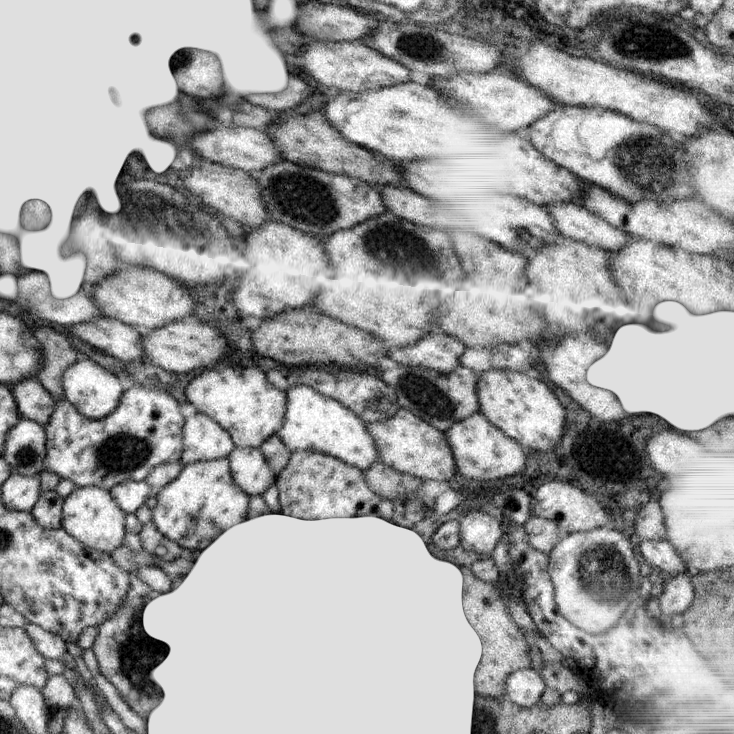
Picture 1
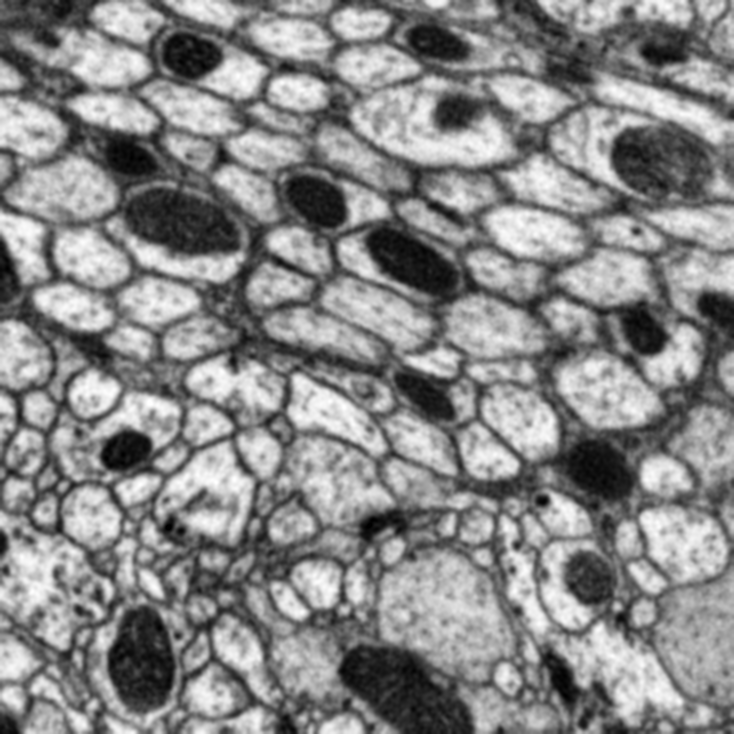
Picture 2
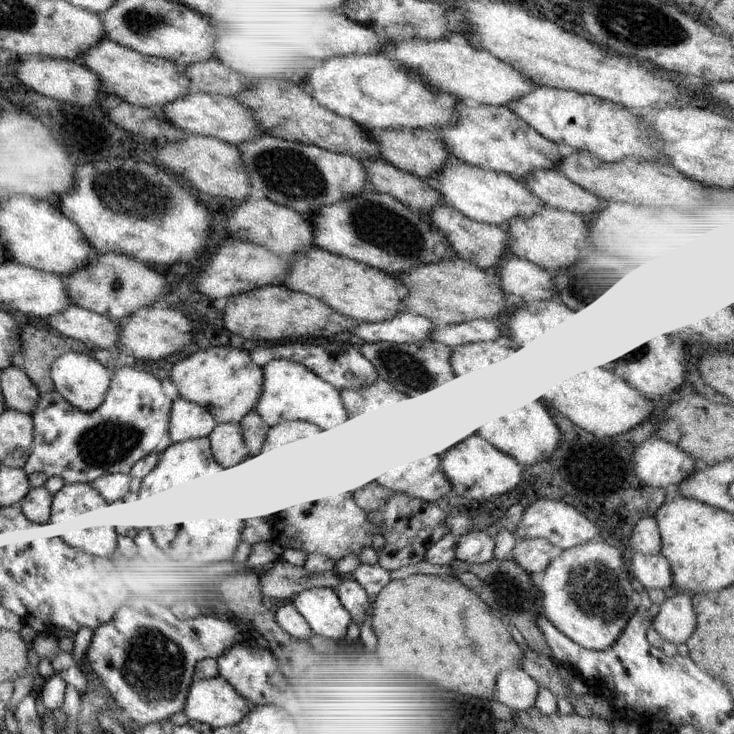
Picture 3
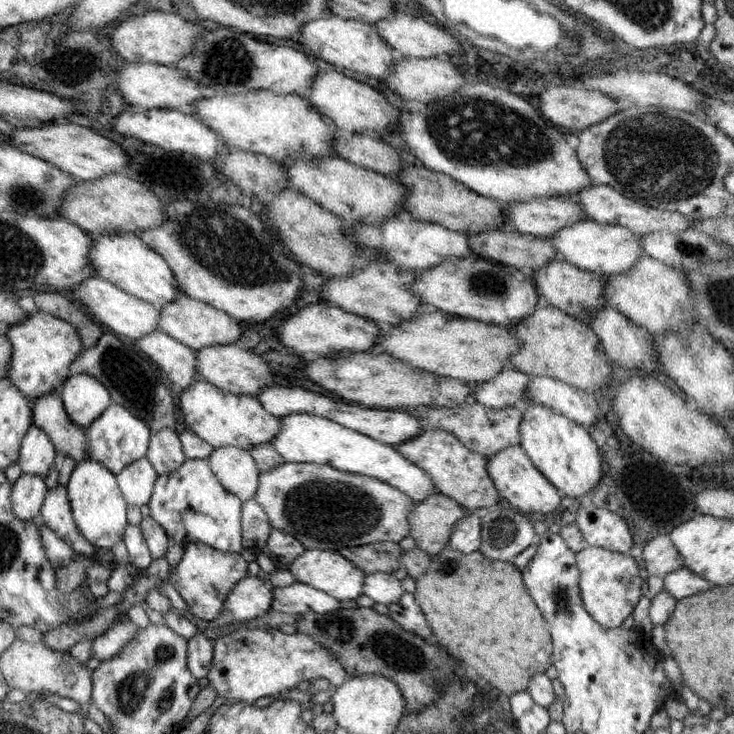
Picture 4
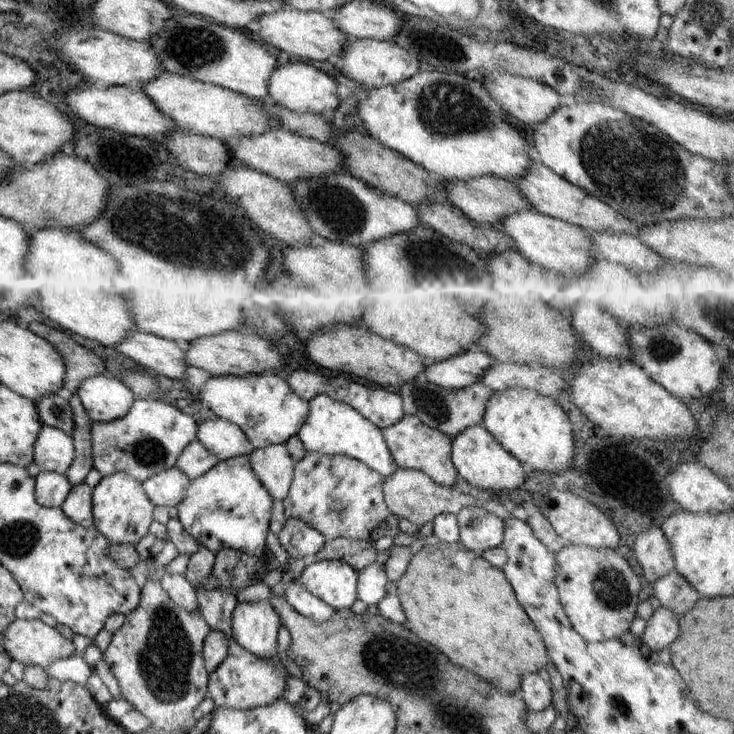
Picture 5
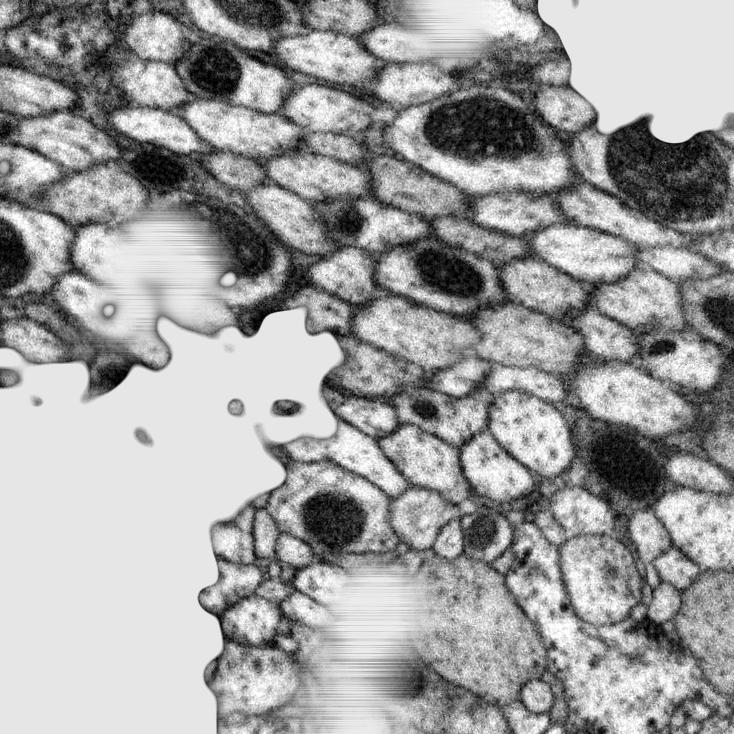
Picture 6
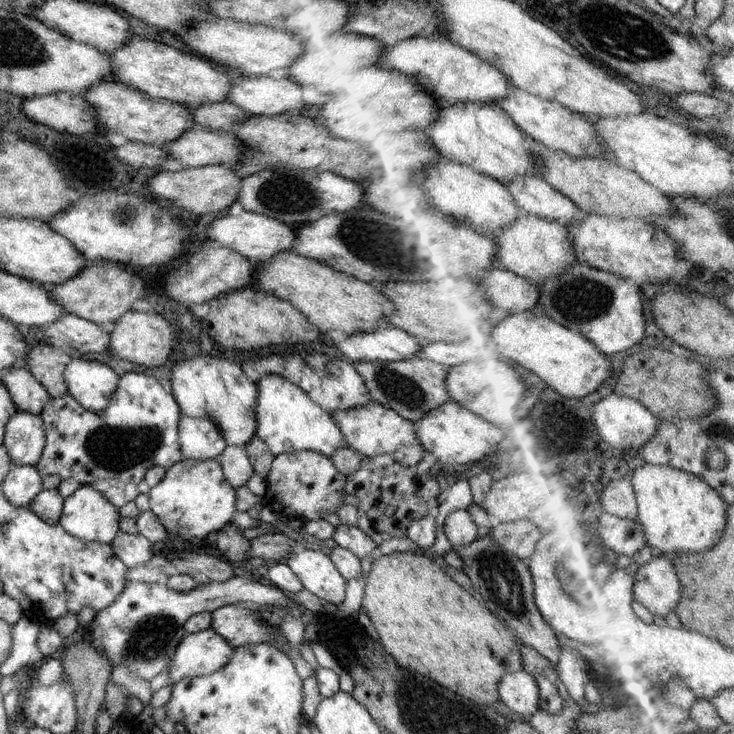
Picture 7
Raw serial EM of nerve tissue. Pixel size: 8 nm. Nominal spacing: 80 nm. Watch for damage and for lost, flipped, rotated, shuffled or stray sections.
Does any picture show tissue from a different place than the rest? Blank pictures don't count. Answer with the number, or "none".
none

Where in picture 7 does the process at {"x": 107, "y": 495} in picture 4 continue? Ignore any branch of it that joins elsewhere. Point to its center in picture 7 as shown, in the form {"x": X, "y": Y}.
{"x": 86, "y": 514}

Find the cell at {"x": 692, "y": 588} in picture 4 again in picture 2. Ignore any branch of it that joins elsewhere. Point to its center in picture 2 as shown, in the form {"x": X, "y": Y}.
{"x": 642, "y": 574}

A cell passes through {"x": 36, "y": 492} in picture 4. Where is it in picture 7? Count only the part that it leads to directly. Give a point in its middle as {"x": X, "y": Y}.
{"x": 24, "y": 484}

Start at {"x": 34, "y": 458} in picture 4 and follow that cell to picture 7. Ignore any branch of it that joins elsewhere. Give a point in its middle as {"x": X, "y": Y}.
{"x": 25, "y": 441}

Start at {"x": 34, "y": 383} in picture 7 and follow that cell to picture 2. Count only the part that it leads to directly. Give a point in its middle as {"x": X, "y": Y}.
{"x": 38, "y": 410}

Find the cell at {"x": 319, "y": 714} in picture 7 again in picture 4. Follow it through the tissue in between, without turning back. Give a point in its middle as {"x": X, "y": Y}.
{"x": 368, "y": 705}

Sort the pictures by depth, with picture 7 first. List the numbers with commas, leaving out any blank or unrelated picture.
7, 3, 1, 2, 5, 6, 4

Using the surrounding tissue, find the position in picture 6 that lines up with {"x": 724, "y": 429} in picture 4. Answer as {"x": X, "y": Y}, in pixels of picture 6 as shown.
{"x": 710, "y": 412}

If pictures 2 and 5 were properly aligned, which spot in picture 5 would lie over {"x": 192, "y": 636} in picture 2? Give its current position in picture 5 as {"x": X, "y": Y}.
{"x": 212, "y": 629}

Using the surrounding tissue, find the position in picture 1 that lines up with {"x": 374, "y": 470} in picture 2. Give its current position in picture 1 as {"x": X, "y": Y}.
{"x": 371, "y": 486}

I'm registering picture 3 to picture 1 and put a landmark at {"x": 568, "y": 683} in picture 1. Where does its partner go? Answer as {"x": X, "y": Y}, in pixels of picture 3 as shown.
{"x": 566, "y": 695}

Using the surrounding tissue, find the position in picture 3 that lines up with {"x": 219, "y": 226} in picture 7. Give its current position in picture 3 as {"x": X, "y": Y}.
{"x": 220, "y": 210}

